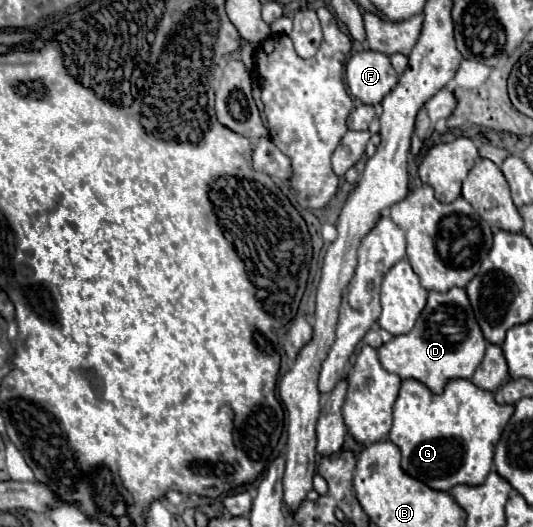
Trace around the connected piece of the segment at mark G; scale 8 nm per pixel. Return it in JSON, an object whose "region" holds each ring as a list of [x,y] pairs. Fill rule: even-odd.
{"region":[[[408,378],[402,380],[388,438],[402,452],[402,468],[430,488],[450,490],[456,484],[478,486],[492,470],[494,448],[512,414],[512,404],[496,404],[494,394],[478,388],[472,380],[448,380],[444,392],[434,394],[422,382]]]}

